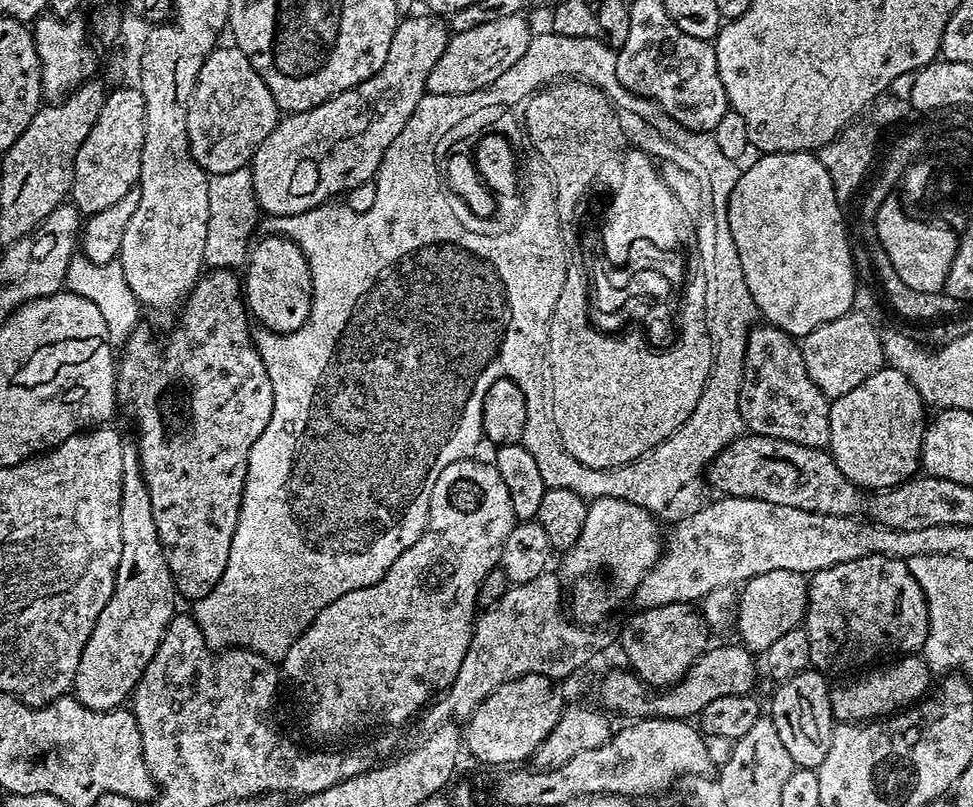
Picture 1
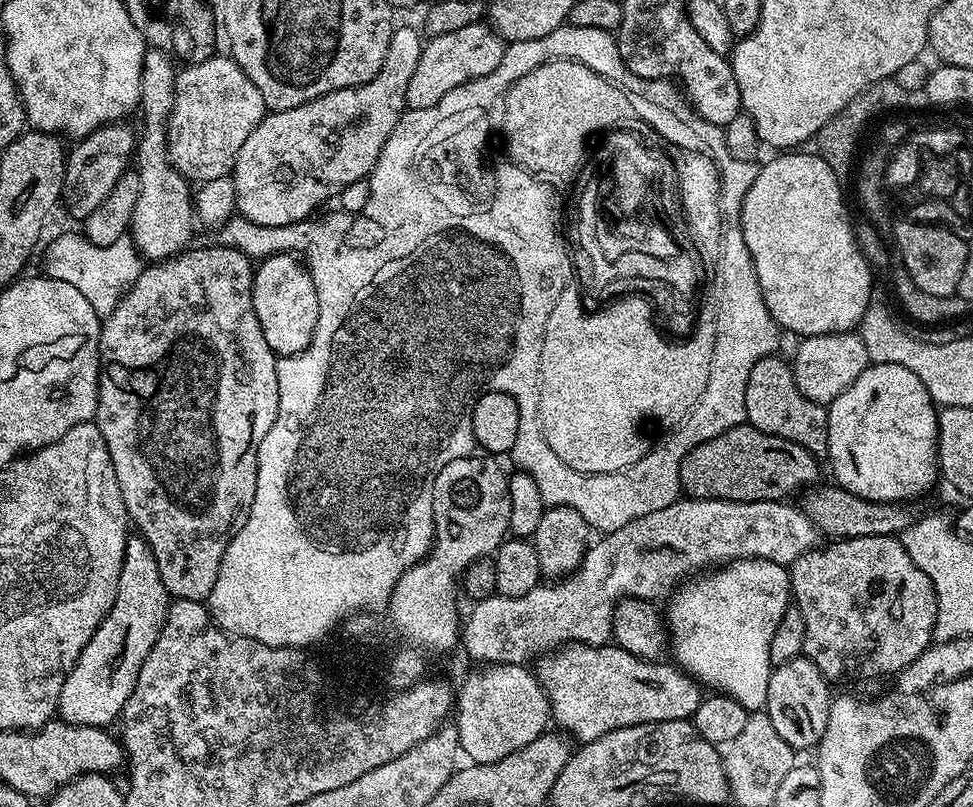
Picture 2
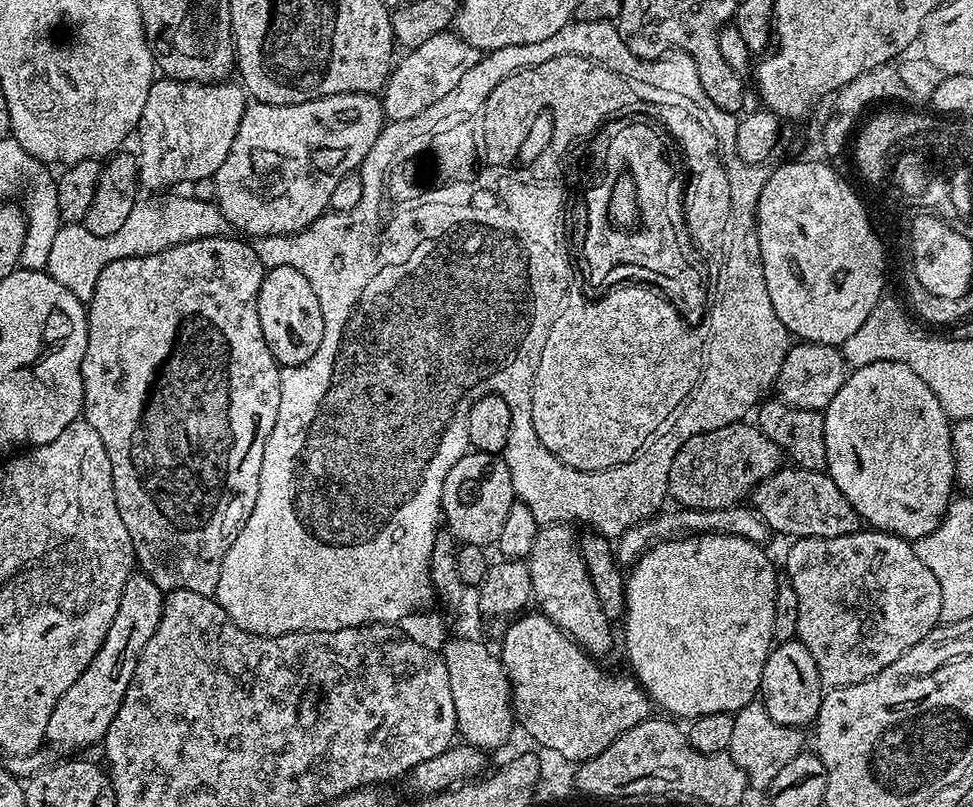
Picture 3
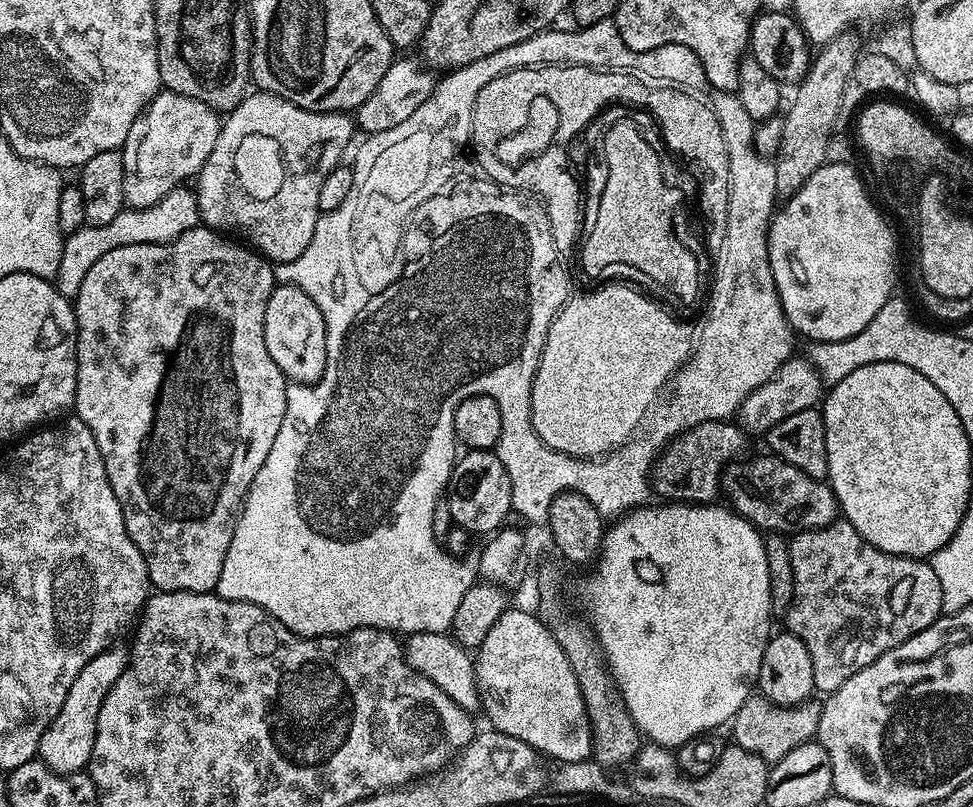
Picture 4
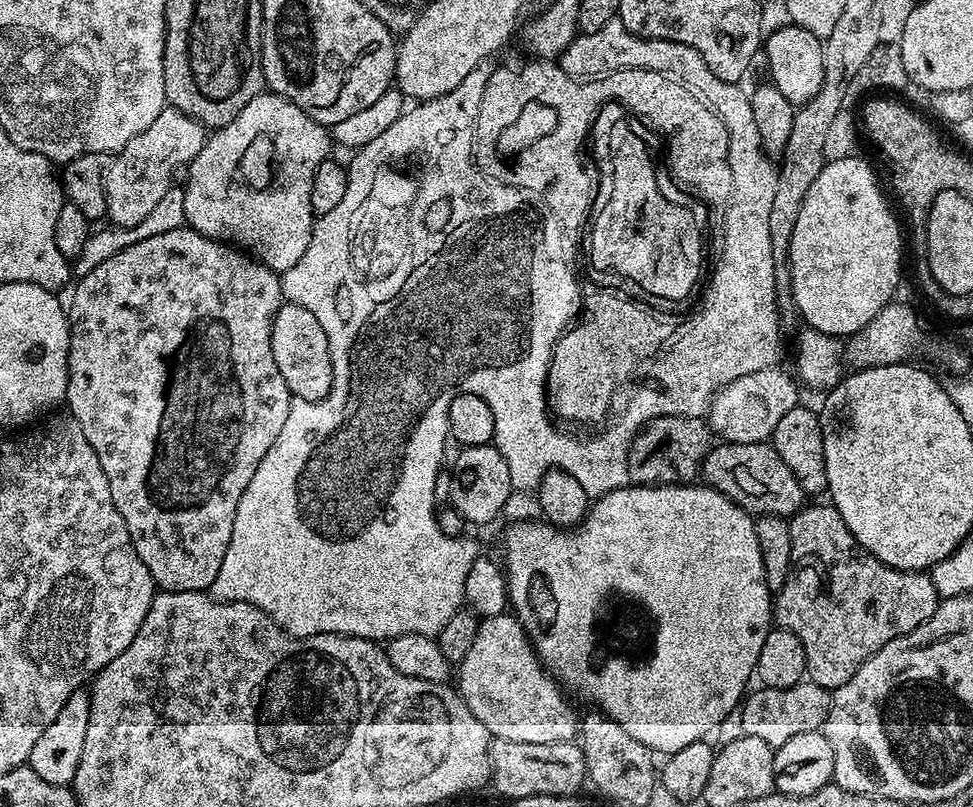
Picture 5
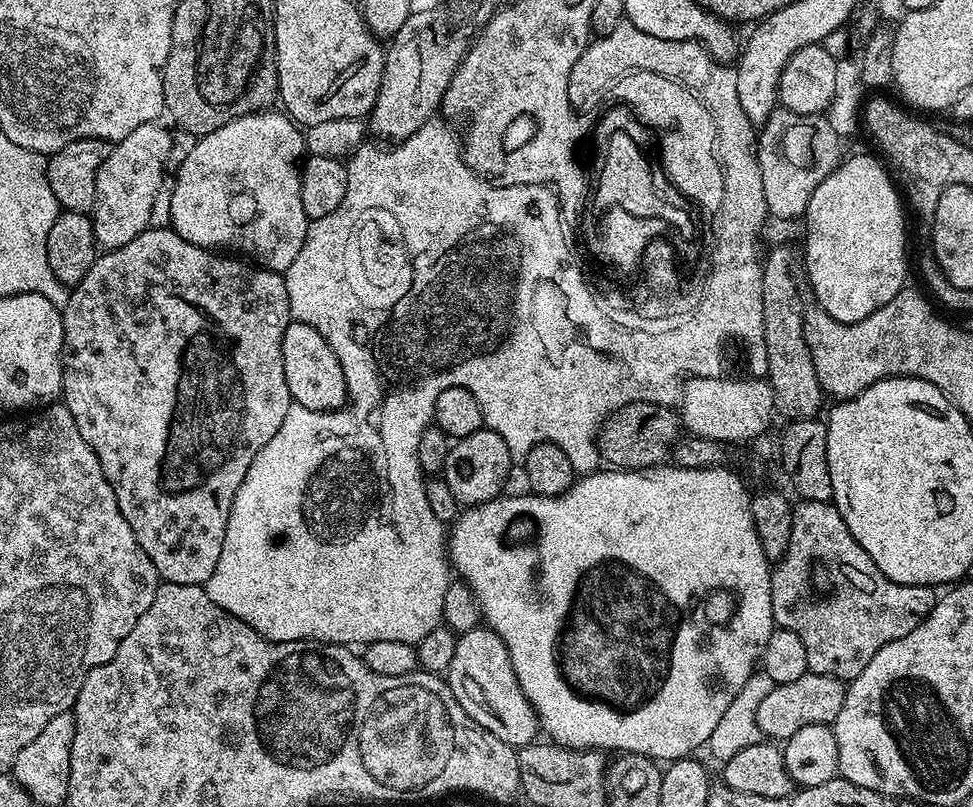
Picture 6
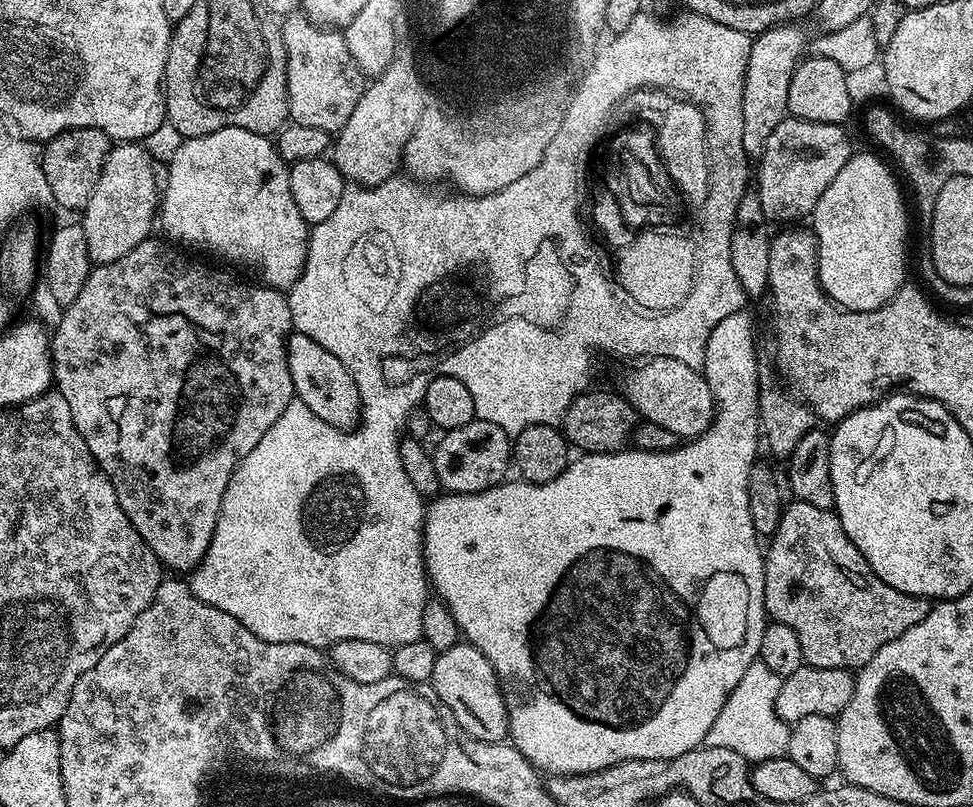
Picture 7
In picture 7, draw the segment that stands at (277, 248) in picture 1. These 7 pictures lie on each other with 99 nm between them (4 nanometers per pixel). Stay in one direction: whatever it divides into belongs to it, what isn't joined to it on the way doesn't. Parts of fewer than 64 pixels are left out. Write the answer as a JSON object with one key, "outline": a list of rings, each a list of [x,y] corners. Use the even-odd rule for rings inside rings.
{"outline":[[[293,331],[288,337],[288,365],[292,391],[299,403],[310,406],[310,410],[330,426],[355,429],[360,422],[360,391],[346,366],[334,354],[306,334]]]}

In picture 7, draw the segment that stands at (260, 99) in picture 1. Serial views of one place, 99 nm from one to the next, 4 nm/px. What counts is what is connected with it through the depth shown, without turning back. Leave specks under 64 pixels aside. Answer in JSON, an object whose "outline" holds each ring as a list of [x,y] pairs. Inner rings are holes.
{"outline":[[[120,142],[109,152],[102,166],[102,174],[94,186],[94,194],[90,194],[90,202],[82,210],[86,250],[93,265],[118,262],[118,258],[130,254],[134,246],[138,246],[153,235],[152,224],[154,228],[154,221],[158,216],[158,193],[155,188],[158,172],[152,167],[154,167],[152,155],[143,143]]]}

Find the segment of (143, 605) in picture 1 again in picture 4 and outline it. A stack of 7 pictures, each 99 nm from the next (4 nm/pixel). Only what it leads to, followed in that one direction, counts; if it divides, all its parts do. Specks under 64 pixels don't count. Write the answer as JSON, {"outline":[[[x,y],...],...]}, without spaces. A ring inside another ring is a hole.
{"outline":[[[117,642],[86,662],[86,666],[82,666],[82,674],[74,678],[74,686],[70,686],[66,702],[62,702],[62,710],[58,710],[58,718],[54,718],[46,734],[42,734],[38,758],[50,770],[70,774],[87,769],[88,759],[94,750],[94,734],[98,730],[98,712],[102,710],[102,702],[106,702],[106,694],[110,694],[114,682],[118,682],[122,670],[126,670],[128,665],[129,649],[122,645]]]}

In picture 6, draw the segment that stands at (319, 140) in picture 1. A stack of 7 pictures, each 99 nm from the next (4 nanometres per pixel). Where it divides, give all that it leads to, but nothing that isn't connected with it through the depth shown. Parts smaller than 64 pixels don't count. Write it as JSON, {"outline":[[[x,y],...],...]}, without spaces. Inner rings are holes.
{"outline":[[[280,110],[272,111],[252,112],[248,116],[234,118],[234,122],[226,122],[226,126],[218,126],[218,130],[197,139],[193,150],[174,172],[175,184],[170,205],[170,214],[172,215],[170,226],[179,236],[186,238],[186,242],[194,242],[198,246],[213,250],[227,250],[229,253],[239,254],[241,257],[255,262],[261,268],[269,268],[272,272],[284,274],[291,263],[298,258],[298,250],[302,250],[310,223],[306,210],[302,210],[301,165],[298,163],[303,161],[306,156],[306,136],[291,116]]]}

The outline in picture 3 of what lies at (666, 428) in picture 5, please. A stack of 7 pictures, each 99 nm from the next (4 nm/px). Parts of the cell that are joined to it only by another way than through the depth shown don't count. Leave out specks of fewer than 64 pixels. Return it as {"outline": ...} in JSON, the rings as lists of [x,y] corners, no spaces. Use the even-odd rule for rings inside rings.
{"outline":[[[741,422],[722,426],[718,430],[710,430],[690,438],[682,450],[674,458],[670,466],[670,478],[668,479],[668,494],[674,501],[677,500],[681,509],[693,508],[699,512],[709,512],[710,510],[722,510],[723,508],[735,508],[741,503],[743,498],[751,497],[752,492],[770,474],[774,474],[785,463],[786,457],[782,449],[766,434],[762,434],[759,427],[752,422]]]}

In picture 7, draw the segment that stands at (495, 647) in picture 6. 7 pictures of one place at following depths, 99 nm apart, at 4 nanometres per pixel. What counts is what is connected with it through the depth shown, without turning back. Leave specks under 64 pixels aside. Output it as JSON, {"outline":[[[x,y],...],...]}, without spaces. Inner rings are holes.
{"outline":[[[467,642],[450,646],[450,650],[437,655],[430,683],[438,698],[442,698],[442,702],[450,706],[450,714],[458,718],[458,726],[462,726],[467,736],[491,744],[499,744],[509,739],[508,707],[504,695],[500,693],[500,680],[482,650]]]}

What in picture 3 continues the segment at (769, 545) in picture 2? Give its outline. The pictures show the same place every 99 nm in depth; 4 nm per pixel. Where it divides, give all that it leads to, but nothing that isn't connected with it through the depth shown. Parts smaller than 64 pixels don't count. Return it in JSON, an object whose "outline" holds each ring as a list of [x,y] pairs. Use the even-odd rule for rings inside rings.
{"outline":[[[737,506],[735,508],[723,508],[722,510],[710,510],[699,512],[693,508],[675,510],[676,512],[661,511],[652,517],[651,520],[643,520],[641,524],[635,524],[627,528],[615,541],[614,551],[616,559],[621,565],[631,566],[642,553],[648,551],[653,544],[667,540],[673,534],[699,534],[701,532],[715,532],[717,534],[730,534],[741,536],[747,540],[753,540],[755,544],[763,545],[764,539],[770,536],[770,530],[766,522],[758,515],[751,506]]]}

